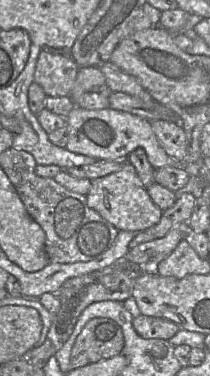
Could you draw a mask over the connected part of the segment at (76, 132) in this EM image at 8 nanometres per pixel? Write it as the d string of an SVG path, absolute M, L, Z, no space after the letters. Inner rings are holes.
M75 106L66 117L69 139L65 149L97 160L126 160L128 154L136 148L142 148L154 169L165 166L180 166L179 162L169 156L159 144L151 127L151 121L145 118L106 108L86 110Z

